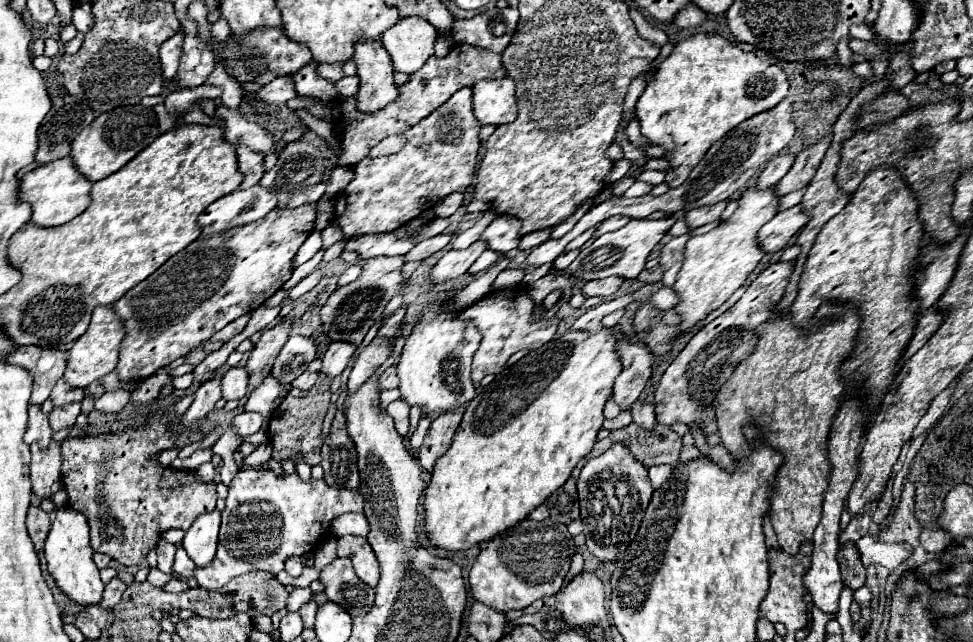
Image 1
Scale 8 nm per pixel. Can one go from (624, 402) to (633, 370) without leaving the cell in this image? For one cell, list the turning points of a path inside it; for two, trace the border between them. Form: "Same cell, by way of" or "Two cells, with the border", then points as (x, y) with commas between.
Same cell, by way of (623, 402), (620, 389)

